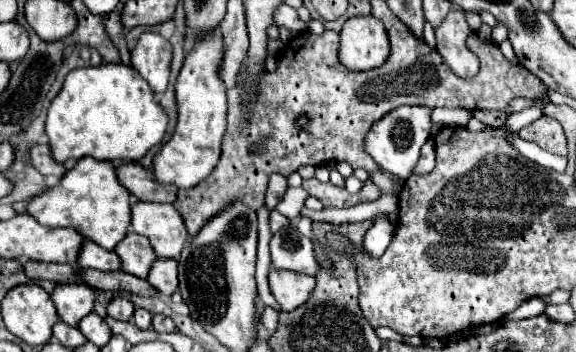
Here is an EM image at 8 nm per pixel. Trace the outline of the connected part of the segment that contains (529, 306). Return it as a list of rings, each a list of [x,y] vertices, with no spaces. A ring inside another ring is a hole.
[[[535,297],[535,299],[525,301],[521,307],[517,307],[513,313],[509,313],[505,319],[525,319],[525,317],[541,315],[543,309],[545,309],[545,303],[539,297]]]

